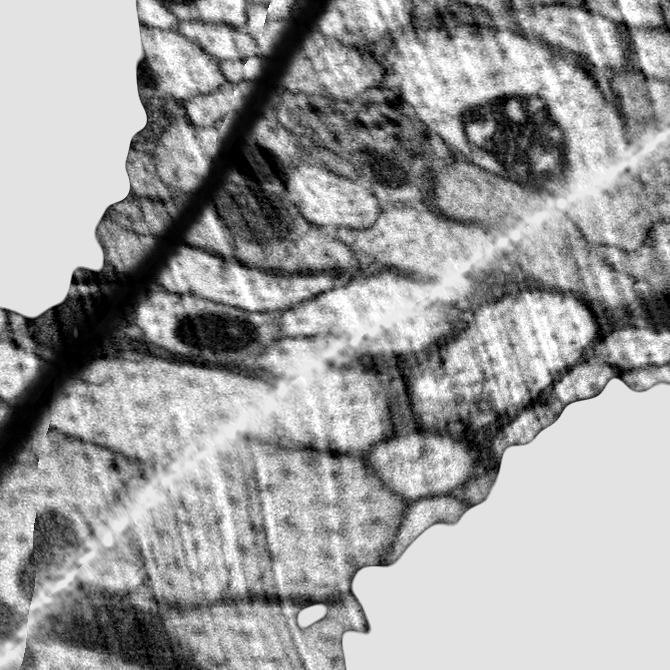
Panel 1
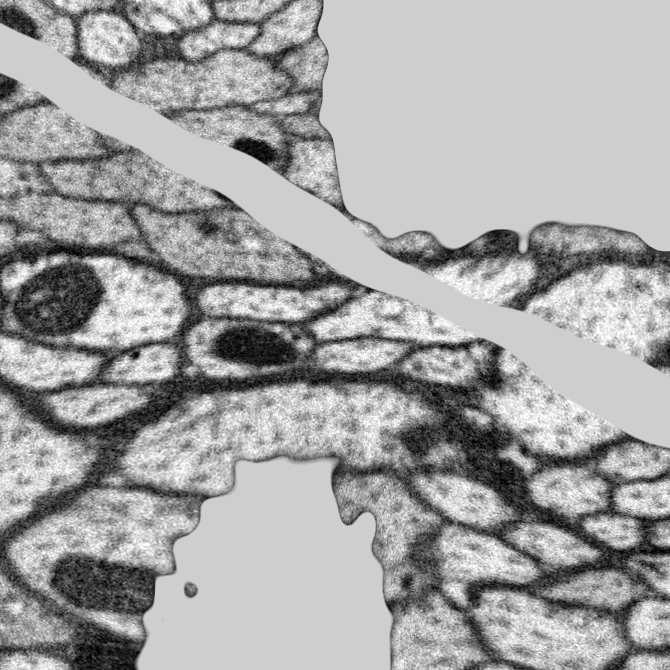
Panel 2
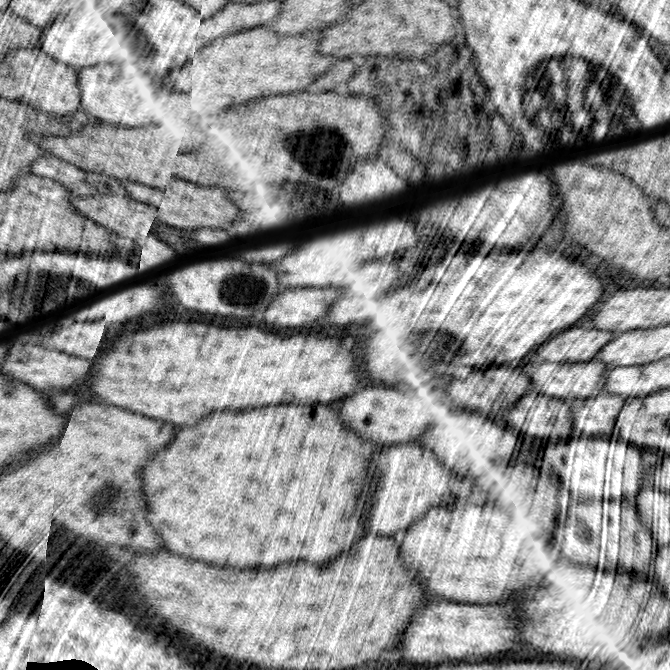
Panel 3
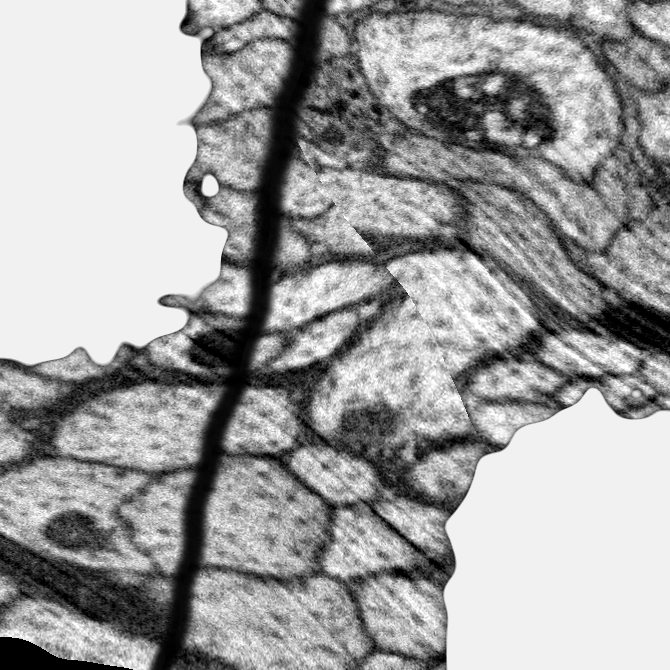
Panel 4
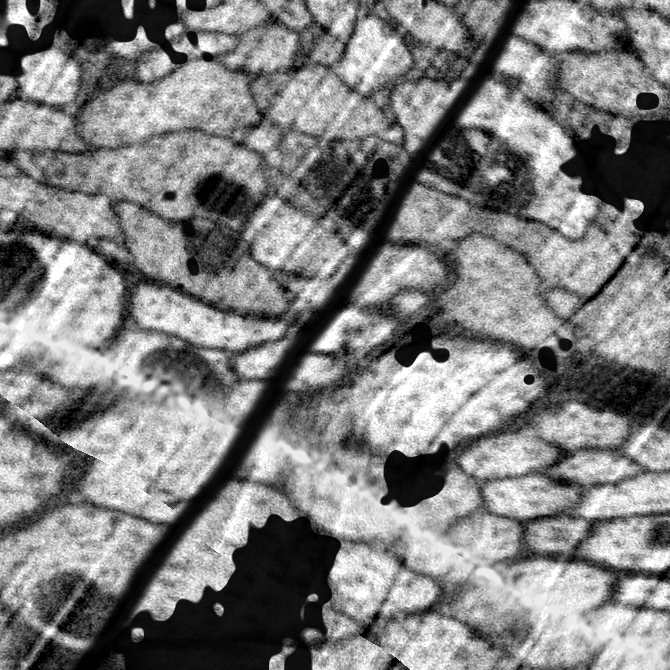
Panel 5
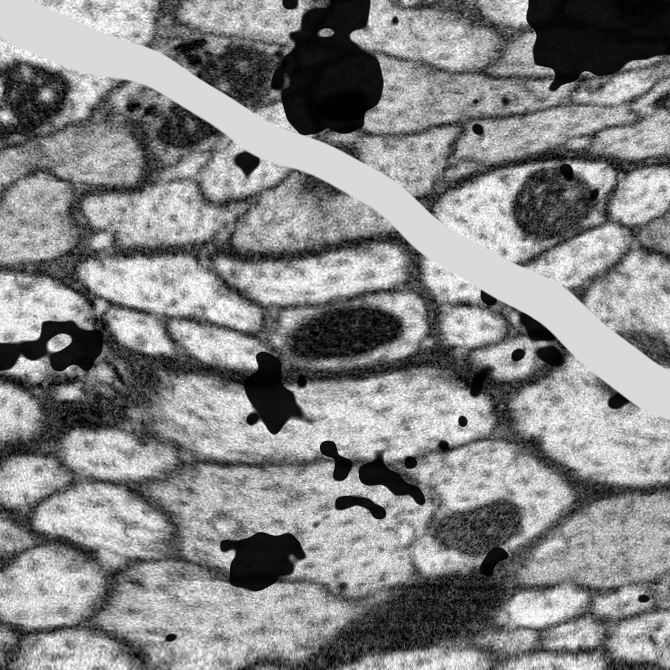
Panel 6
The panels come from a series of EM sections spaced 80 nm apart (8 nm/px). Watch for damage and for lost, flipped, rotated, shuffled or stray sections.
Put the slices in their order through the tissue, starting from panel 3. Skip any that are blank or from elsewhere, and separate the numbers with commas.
3, 4, 1, 5, 6, 2

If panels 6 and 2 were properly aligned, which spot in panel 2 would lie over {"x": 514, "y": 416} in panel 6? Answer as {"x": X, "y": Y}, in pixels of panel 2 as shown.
{"x": 66, "y": 463}

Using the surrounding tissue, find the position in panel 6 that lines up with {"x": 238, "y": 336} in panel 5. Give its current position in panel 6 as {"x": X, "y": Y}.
{"x": 276, "y": 287}

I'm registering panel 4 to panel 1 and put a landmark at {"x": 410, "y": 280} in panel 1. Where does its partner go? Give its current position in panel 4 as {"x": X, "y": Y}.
{"x": 354, "y": 255}

